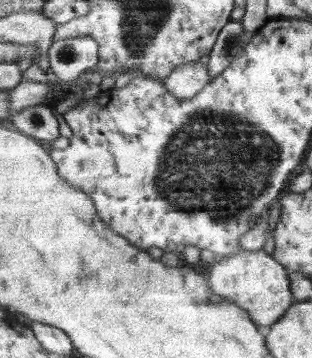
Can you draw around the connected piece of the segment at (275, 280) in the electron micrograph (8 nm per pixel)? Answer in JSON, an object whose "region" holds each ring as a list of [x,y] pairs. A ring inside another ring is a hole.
{"region":[[[263,249],[259,251],[240,250],[229,257],[216,258],[216,263],[211,266],[209,284],[216,295],[221,295],[249,311],[254,323],[266,331],[280,321],[296,302],[289,270]]]}

